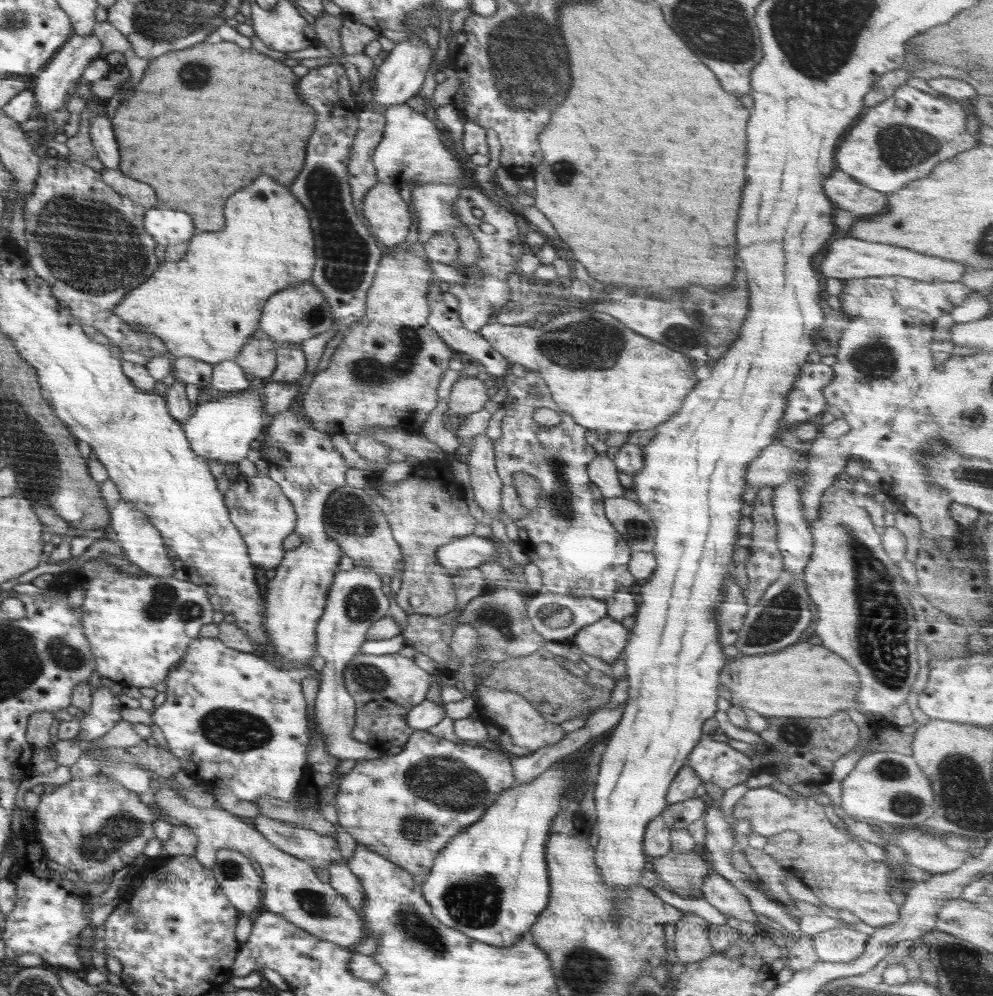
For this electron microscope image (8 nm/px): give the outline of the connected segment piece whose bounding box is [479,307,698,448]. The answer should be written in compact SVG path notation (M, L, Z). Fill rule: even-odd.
M582 307L582 309L576 310L574 312L557 313L554 312L550 316L550 321L542 325L542 328L533 328L533 324L524 325L504 325L500 323L488 323L484 325L482 329L479 330L481 336L489 343L489 346L495 351L505 357L510 364L521 364L528 370L528 373L536 373L538 376L542 377L544 382L547 384L547 388L550 390L552 401L559 407L559 410L564 410L567 415L572 416L576 424L582 425L588 430L601 429L607 432L607 439L605 443L608 447L622 447L622 445L628 442L628 435L632 431L641 431L653 429L656 424L660 424L666 420L666 418L676 414L678 408L682 406L684 402L684 396L687 396L691 389L698 383L698 378L694 376L694 370L690 366L690 360L681 354L680 352L673 352L670 348L665 345L657 344L641 334L633 332L630 328L620 320L610 316L609 314L603 312L590 311L587 307Z

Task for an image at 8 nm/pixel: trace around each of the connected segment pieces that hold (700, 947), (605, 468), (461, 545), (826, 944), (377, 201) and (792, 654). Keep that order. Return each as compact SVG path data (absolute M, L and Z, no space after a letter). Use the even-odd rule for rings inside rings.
M684 913L675 924L675 948L679 962L698 963L715 951L708 940L708 922L694 913Z
M597 454L587 467L589 479L601 490L606 499L622 497L626 488L618 480L618 470L606 454Z
M473 534L451 540L438 548L435 554L436 562L452 577L464 569L479 568L483 562L496 561L499 556L492 542Z
M850 926L828 929L813 936L815 954L823 962L851 962L865 950L869 935Z
M377 182L364 195L362 209L364 210L363 216L369 222L368 228L381 247L390 250L390 248L406 240L408 230L412 226L411 213L408 211L408 206L400 196L399 189L396 186Z
M800 640L775 653L737 656L720 671L720 695L731 706L748 708L762 716L828 718L838 710L854 708L858 674L838 654Z

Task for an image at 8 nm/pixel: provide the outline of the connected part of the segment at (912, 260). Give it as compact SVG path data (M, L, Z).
M841 238L829 244L828 254L820 264L819 272L826 278L853 279L881 276L902 276L926 282L960 282L966 272L976 268L954 260L942 259L891 244L873 243L867 240Z

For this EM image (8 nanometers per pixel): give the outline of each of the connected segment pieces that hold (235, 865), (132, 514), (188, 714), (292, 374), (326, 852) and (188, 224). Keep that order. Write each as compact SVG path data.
M231 849L218 850L212 871L228 900L239 911L253 914L260 908L261 872L245 855Z
M120 499L111 509L113 513L112 531L114 538L120 541L123 548L124 557L130 562L139 566L146 574L154 577L173 576L175 568L167 554L168 548L163 542L163 538L154 526L153 522L141 509L134 504L128 504L126 500Z
M199 636L190 642L186 654L182 656L181 660L177 661L177 664L168 672L162 683L162 688L166 693L166 700L151 713L153 727L162 730L164 738L166 738L166 744L168 744L166 748L180 760L181 769L189 773L196 781L203 782L205 788L210 790L210 793L214 793L216 788L230 788L240 800L252 801L256 800L258 796L270 795L274 796L274 798L290 801L296 795L300 779L302 778L309 739L306 701L302 694L302 683L300 682L306 677L318 674L321 675L322 672L318 672L312 667L282 670L254 653L240 652L233 648L228 648L217 637Z
M279 346L275 348L277 366L271 375L274 383L292 383L304 377L307 365L301 346Z
M262 815L250 819L250 825L273 846L312 867L328 868L330 863L343 860L339 844L333 837L321 836L312 830Z
M152 208L146 212L144 218L145 228L153 236L157 244L184 244L187 243L198 231L194 228L191 216L182 210L172 208Z

